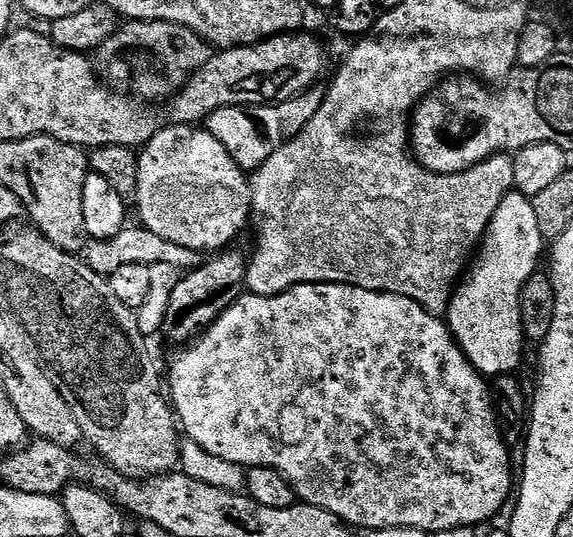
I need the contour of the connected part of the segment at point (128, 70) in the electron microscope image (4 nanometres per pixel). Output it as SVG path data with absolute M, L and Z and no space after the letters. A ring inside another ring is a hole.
M128 21L113 37L107 39L106 50L111 57L107 62L106 81L112 87L126 88L136 99L147 104L166 103L174 99L198 70L209 64L213 53L211 43L202 34L188 26L168 22ZM123 50L135 50L135 66L130 66L125 59L119 58Z

